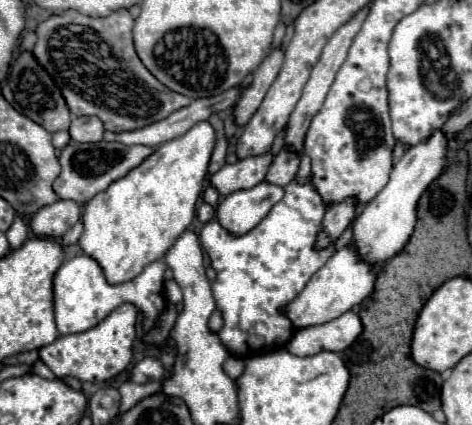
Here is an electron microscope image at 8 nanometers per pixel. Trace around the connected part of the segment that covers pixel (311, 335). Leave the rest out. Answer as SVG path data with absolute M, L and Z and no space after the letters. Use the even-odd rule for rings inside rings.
M348 311L324 325L294 331L290 341L286 343L286 351L298 357L308 357L320 351L338 353L338 351L344 351L360 333L362 333L360 317Z

